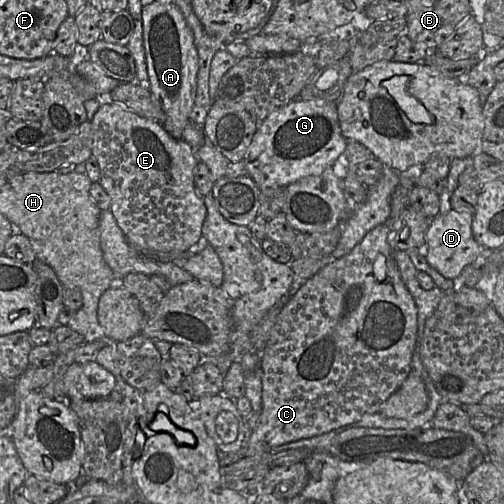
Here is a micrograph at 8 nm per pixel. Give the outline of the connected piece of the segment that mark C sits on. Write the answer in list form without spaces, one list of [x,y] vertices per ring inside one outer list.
[[[416,171],[407,175],[404,175],[401,184],[392,194],[388,220],[370,230],[350,253],[327,264],[316,275],[307,279],[278,313],[267,344],[261,352],[262,408],[259,423],[249,435],[246,443],[246,447],[251,450],[252,454],[265,454],[279,445],[322,435],[357,422],[365,415],[378,412],[381,405],[401,387],[410,374],[412,356],[417,348],[418,310],[413,297],[402,281],[394,259],[394,250],[388,242],[388,235],[393,229],[394,223],[402,211],[409,206],[409,193],[412,186],[415,185]]]

